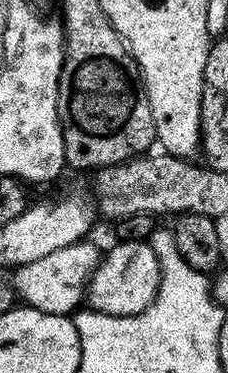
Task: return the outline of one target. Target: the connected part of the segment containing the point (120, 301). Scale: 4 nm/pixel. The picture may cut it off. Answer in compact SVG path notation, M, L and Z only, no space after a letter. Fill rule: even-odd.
M141 240L116 242L111 252L104 254L91 279L87 282L85 303L90 310L106 315L136 315L157 297L159 271L157 256L149 243Z

